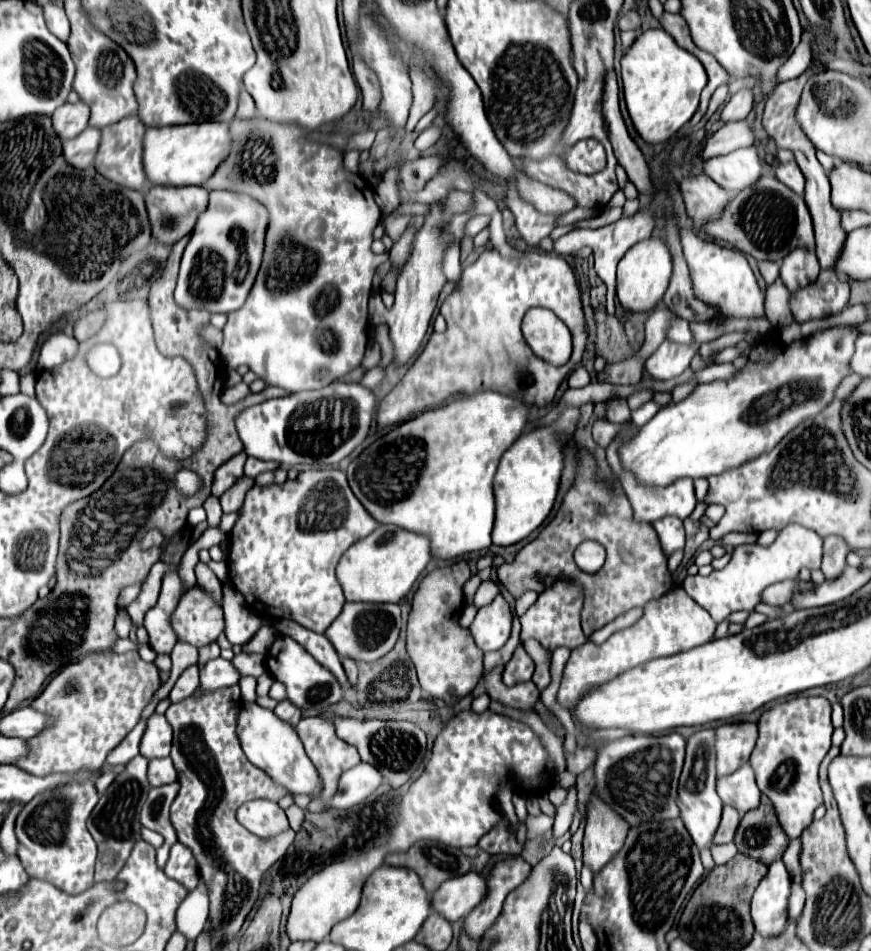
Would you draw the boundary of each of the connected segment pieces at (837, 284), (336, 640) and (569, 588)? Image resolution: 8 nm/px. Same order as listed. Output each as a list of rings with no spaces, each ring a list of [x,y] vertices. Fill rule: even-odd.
[[[821,270],[819,278],[805,286],[803,290],[795,290],[791,294],[791,312],[795,322],[807,322],[807,320],[815,320],[815,318],[827,318],[833,314],[839,314],[845,306],[849,304],[849,282],[841,280],[833,270]]]
[[[345,602],[341,614],[335,622],[325,630],[327,640],[335,646],[337,654],[343,658],[351,658],[355,662],[375,662],[383,654],[387,654],[401,630],[401,610],[399,604],[359,604],[359,602]]]
[[[555,580],[551,586],[547,586],[537,602],[521,616],[521,640],[529,640],[535,638],[537,642],[541,642],[543,648],[547,648],[549,652],[553,652],[559,646],[567,646],[567,648],[577,648],[581,644],[585,644],[587,636],[581,630],[579,618],[581,618],[581,608],[583,608],[583,586],[575,580]]]

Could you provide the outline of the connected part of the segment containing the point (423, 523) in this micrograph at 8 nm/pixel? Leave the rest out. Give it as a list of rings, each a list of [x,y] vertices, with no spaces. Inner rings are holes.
[[[479,392],[447,406],[427,410],[365,448],[347,468],[353,494],[379,524],[395,524],[429,538],[431,554],[441,560],[491,546],[495,520],[493,476],[503,452],[527,422],[527,404],[499,392]],[[421,430],[441,430],[435,458],[427,460]]]

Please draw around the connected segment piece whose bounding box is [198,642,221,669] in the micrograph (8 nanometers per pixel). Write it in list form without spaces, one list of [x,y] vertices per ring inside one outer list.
[[[213,642],[213,644],[209,644],[209,646],[205,646],[205,648],[199,648],[199,660],[198,667],[201,669],[205,662],[214,659],[215,657],[219,657],[221,652],[220,646],[217,646],[217,642]]]

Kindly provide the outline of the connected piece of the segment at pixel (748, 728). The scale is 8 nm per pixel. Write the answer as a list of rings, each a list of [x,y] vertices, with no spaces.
[[[755,722],[723,724],[717,728],[717,776],[733,774],[749,760],[757,734]]]

